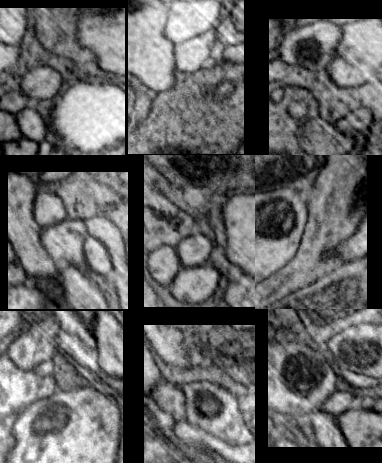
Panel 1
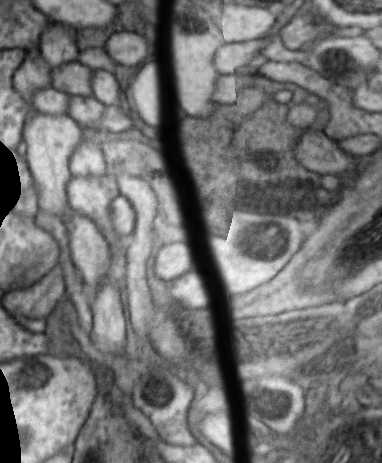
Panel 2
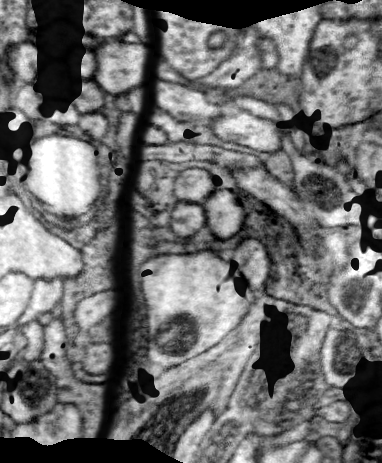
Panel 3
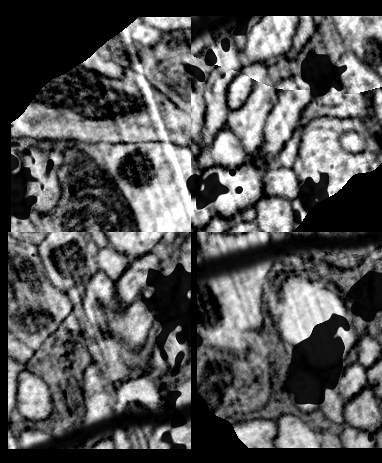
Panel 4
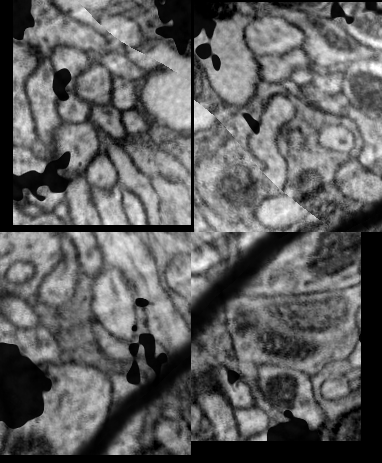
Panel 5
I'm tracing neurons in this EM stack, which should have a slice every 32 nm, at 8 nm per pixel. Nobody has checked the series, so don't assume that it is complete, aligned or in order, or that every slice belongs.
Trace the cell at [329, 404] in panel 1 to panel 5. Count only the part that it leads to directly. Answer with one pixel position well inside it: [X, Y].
[254, 421]

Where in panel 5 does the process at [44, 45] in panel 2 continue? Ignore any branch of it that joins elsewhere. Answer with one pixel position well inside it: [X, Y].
[67, 63]

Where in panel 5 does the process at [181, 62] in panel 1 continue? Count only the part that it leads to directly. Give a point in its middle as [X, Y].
[276, 69]

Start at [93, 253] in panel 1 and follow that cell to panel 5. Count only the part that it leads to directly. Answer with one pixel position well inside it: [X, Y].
[132, 205]

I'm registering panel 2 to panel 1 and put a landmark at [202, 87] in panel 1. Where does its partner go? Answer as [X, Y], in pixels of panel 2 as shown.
[229, 123]

